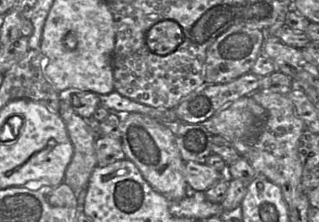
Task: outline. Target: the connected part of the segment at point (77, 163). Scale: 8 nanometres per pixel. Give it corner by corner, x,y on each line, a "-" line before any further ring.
59,92
58,114
63,119
74,153
66,168
63,183
68,185
77,196
86,189
92,171
97,165
95,140
87,120
80,117
69,101
68,92

